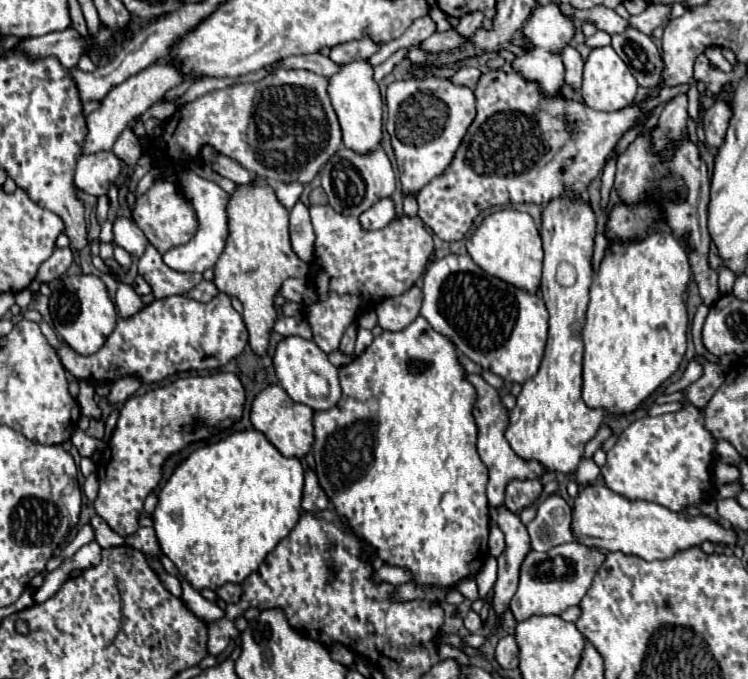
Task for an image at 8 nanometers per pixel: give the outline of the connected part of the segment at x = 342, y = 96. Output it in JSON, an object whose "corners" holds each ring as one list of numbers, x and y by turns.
{"corners":[[351,62,341,66,341,72,329,78,329,98,343,130,343,144,357,154,369,154,369,150,377,150,383,138,383,100,379,94,379,86,373,80,373,68,367,62]]}

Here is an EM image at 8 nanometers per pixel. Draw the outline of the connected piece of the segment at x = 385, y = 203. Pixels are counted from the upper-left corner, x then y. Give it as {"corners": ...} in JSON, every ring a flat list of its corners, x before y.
{"corners":[[383,198,375,206,365,210,359,216,359,222,361,222,363,230,379,230,379,228,385,228,393,220,393,216,395,216,393,200,391,198]]}

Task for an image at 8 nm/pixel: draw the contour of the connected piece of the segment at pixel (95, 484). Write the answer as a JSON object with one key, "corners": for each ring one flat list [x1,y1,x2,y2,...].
{"corners":[[91,473,85,479,85,482,82,487,84,495,87,497,89,501,94,502,98,495,98,489,99,489,99,480,97,478,97,474]]}

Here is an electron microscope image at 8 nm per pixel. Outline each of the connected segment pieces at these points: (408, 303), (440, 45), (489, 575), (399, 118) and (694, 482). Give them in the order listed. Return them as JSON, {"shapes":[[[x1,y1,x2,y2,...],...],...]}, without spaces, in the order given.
{"shapes":[[[417,286,409,288,401,296,385,298,377,308,379,326,389,332,403,330,419,316,419,308,421,308,421,290]],[[451,28,447,32,435,32,433,36,421,42,421,48,427,52,445,52,445,50,457,50,457,46,463,46,465,42,467,38]],[[489,556,483,564,483,568,479,570,479,574,475,576,477,586,479,586,479,600,472,602,471,609,477,613,481,612,487,592,493,588,495,580,497,580,497,558]],[[423,78,423,80,401,80,393,82,387,88,387,132,391,134,391,144,397,158,399,168,399,180,403,196,419,194,421,186,427,186,433,178,445,174,449,168,449,162,453,162,453,154,457,152,463,136,467,134,467,128,471,126,475,118,475,96,465,86,455,86,449,80,443,78]],[[687,400,683,404,679,412,641,418,619,436,601,468,607,488,629,500,655,502,673,512,683,512,687,504,697,504,711,496,715,438,705,430,701,410]]]}

